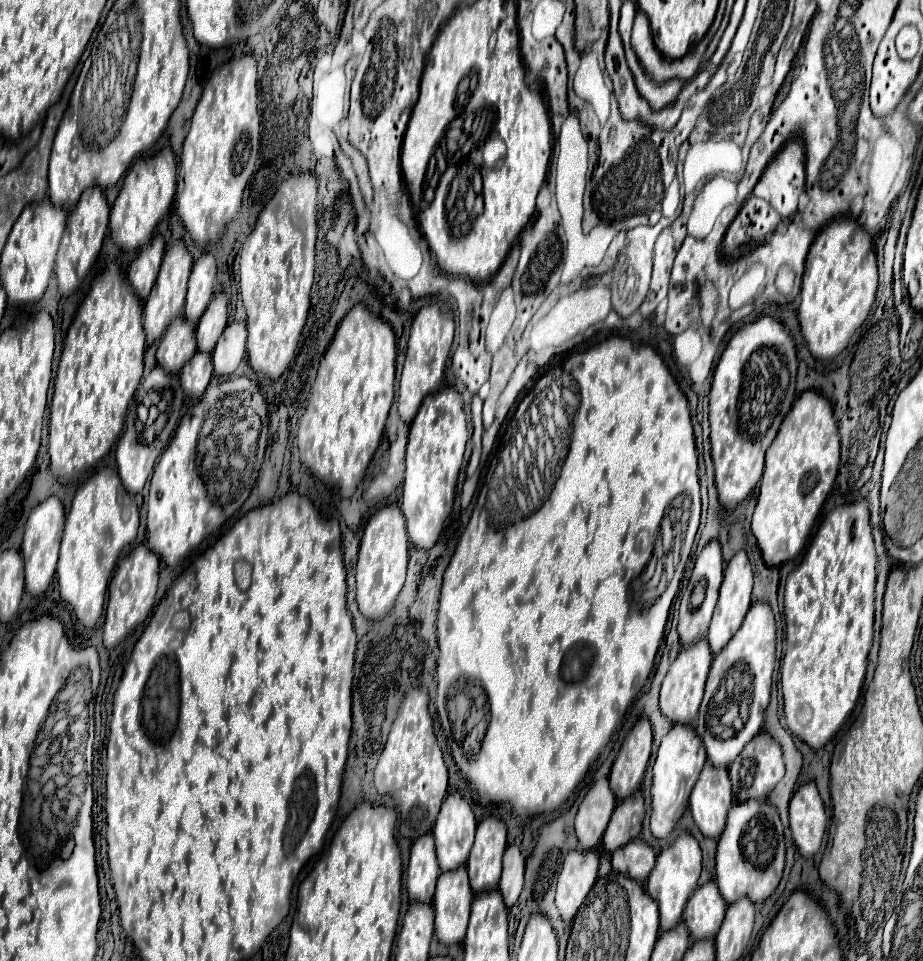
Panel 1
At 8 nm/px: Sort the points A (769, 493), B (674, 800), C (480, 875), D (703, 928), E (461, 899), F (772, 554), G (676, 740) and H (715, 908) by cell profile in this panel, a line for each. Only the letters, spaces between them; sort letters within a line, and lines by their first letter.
A F
B G
C
D H
E

